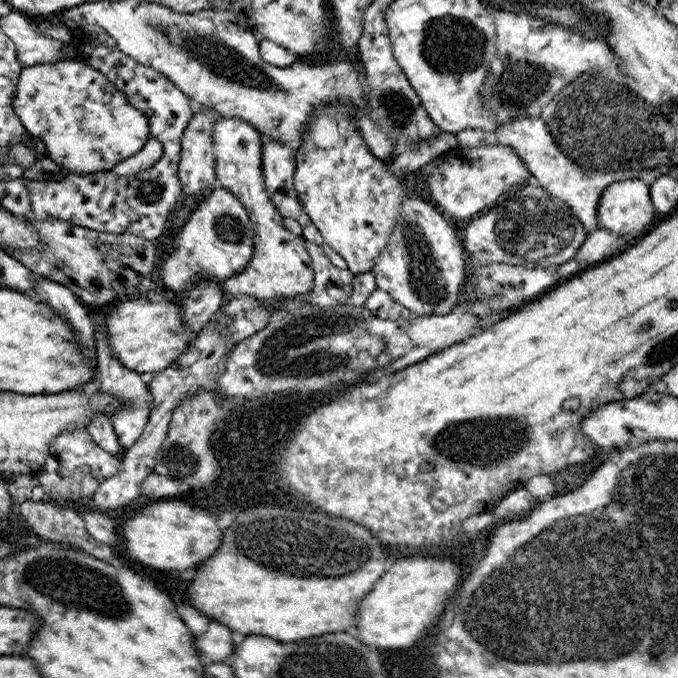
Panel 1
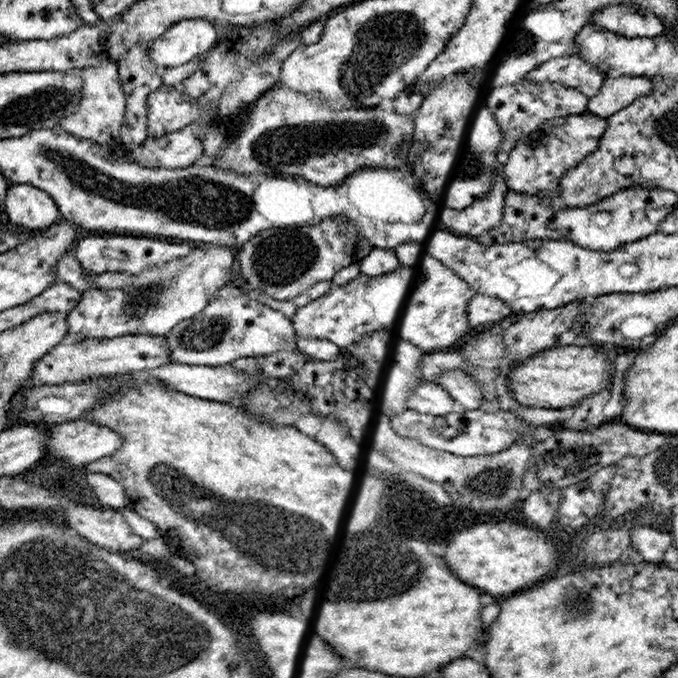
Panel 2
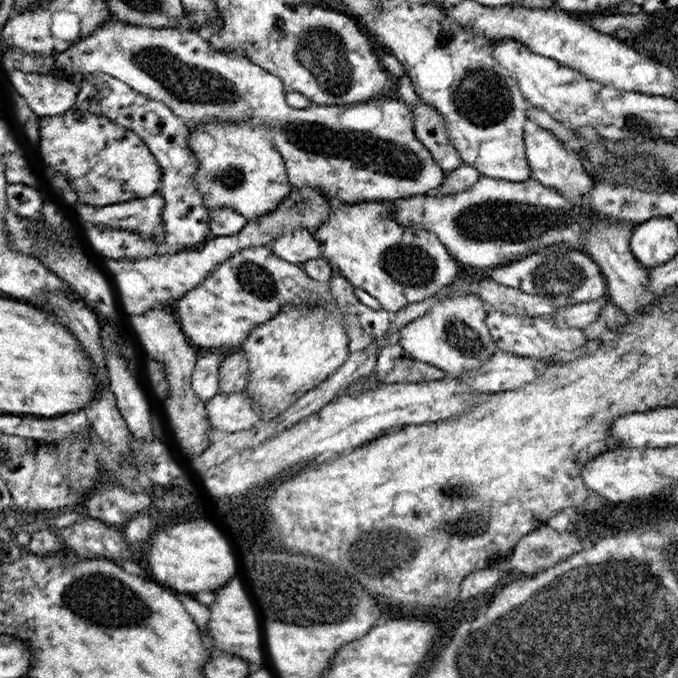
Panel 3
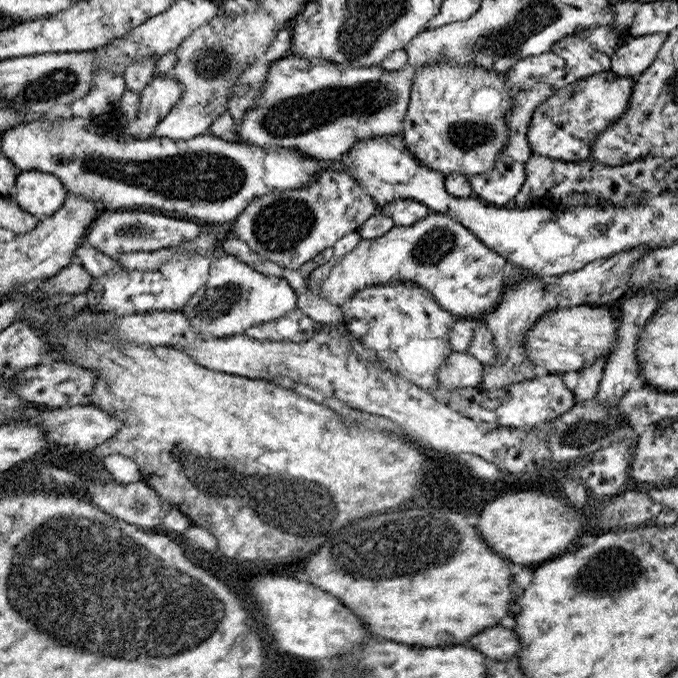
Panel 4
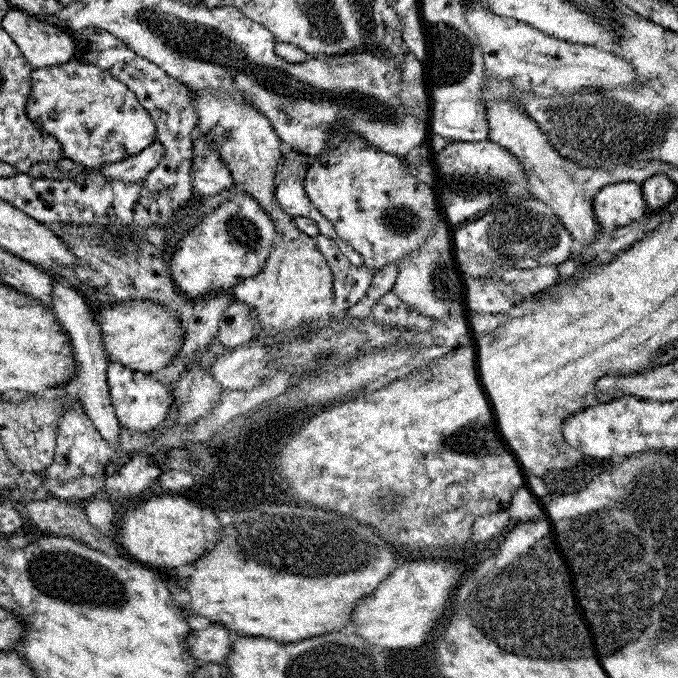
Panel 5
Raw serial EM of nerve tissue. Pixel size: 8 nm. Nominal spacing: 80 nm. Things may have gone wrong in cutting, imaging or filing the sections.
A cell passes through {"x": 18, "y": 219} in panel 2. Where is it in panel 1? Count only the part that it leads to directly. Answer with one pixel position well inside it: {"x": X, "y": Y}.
{"x": 626, "y": 208}

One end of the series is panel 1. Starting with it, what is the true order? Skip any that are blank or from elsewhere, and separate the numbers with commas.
1, 5, 3, 4, 2

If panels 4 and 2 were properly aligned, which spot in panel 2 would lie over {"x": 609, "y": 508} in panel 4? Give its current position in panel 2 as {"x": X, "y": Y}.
{"x": 577, "y": 547}

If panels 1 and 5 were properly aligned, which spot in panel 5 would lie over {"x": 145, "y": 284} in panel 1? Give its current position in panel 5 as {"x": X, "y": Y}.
{"x": 152, "y": 282}

